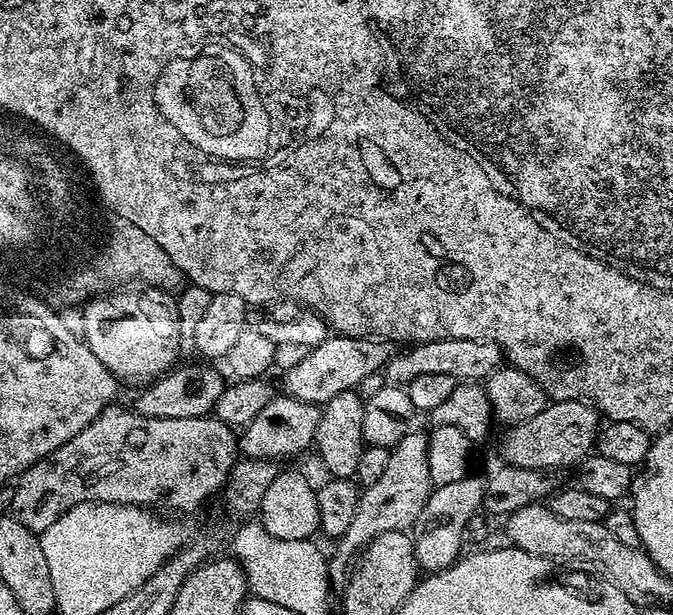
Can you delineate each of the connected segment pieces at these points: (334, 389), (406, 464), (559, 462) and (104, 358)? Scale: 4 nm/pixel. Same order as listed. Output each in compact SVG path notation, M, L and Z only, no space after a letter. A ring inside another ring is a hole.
M329 335L317 348L308 349L306 358L302 358L298 366L283 373L283 391L302 402L323 406L330 398L356 389L362 378L381 371L394 355L393 349L388 348L391 347L385 341L367 336Z
M423 431L408 432L406 438L402 438L402 442L395 444L389 451L386 474L382 474L382 478L378 478L374 486L359 493L354 518L346 532L335 541L336 553L328 560L328 580L333 589L343 590L347 586L350 565L375 536L387 532L408 532L414 527L433 487L428 461L428 437Z
M558 400L549 402L542 410L542 414L534 414L521 424L513 424L507 429L508 432L500 440L500 452L503 463L522 466L530 470L542 470L545 474L551 473L552 468L568 468L579 465L596 447L596 437L600 435L602 427L602 417L591 403L582 400Z
M120 290L90 299L83 305L84 343L94 350L94 358L110 370L117 381L152 382L164 376L180 356L180 319L176 304L167 291Z

